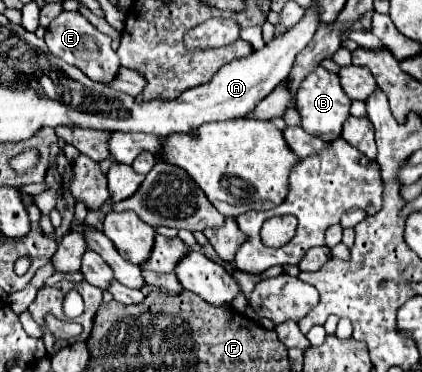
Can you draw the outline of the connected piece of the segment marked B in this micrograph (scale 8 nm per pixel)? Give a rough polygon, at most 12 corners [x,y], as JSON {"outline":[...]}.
{"outline":[[317,67],[297,91],[303,129],[335,141],[351,99]]}

